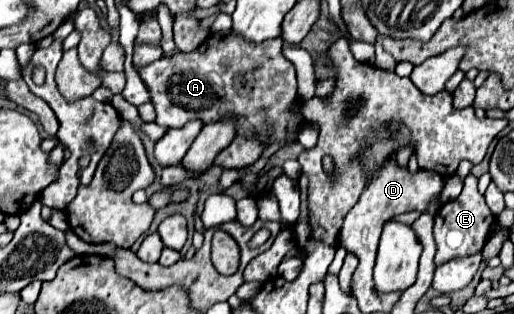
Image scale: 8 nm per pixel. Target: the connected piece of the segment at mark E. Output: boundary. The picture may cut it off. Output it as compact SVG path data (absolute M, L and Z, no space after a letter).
M468 175L464 179L464 189L458 195L458 199L454 199L438 209L438 213L434 217L434 241L436 241L434 263L436 265L446 263L454 257L468 257L468 255L482 251L482 247L486 243L486 235L496 219L490 213L486 201L484 201L484 195L478 193L476 185L478 185L478 179L474 175Z

